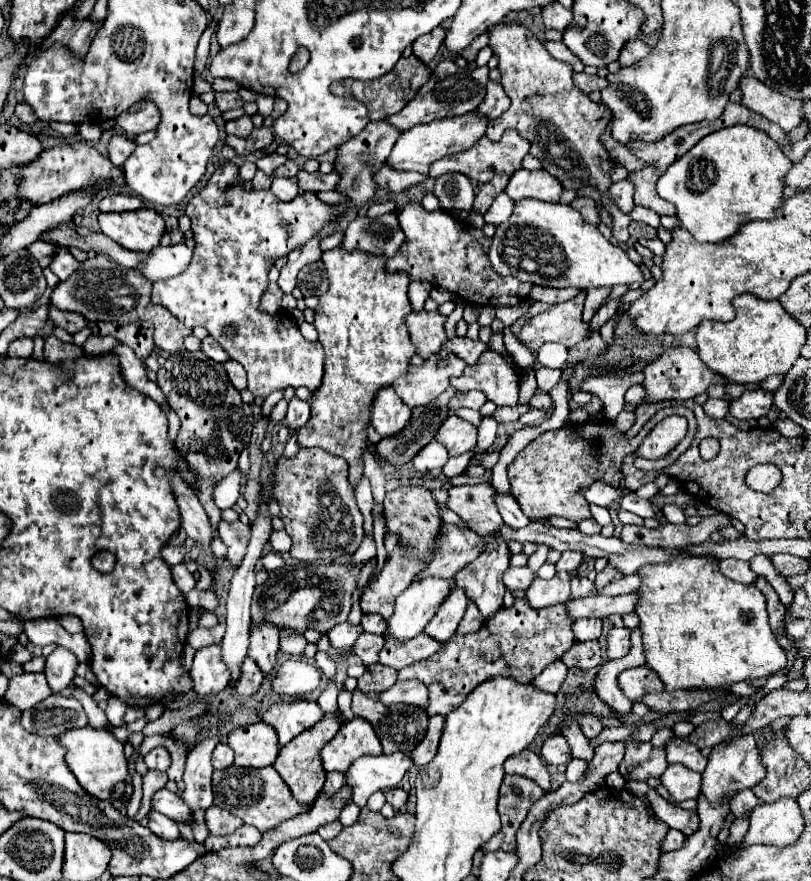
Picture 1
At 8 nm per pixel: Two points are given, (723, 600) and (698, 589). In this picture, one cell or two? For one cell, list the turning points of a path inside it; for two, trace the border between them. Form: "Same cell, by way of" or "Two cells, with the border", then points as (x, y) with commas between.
Same cell, by way of (713, 595)

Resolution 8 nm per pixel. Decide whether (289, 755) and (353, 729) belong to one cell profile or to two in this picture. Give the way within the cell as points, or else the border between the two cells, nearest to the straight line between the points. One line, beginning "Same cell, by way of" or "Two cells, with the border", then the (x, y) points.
Two cells, with the border (327, 773), (322, 764), (321, 751), (338, 733), (344, 721)

